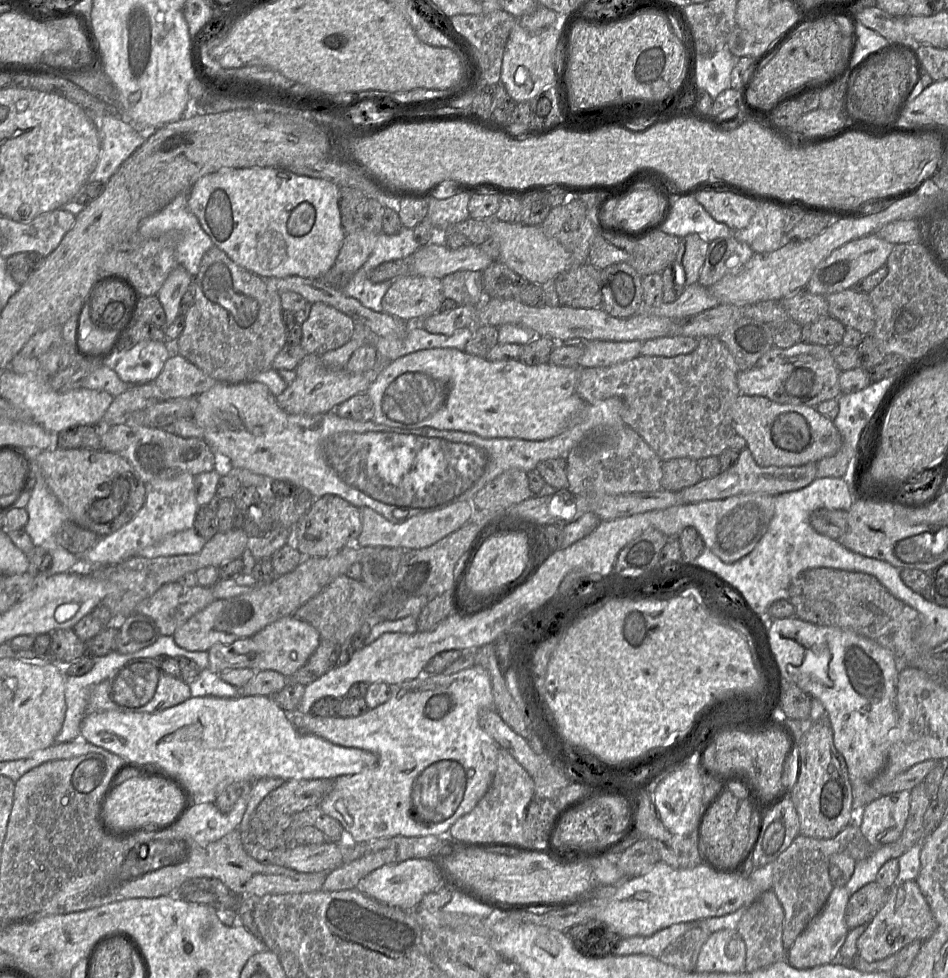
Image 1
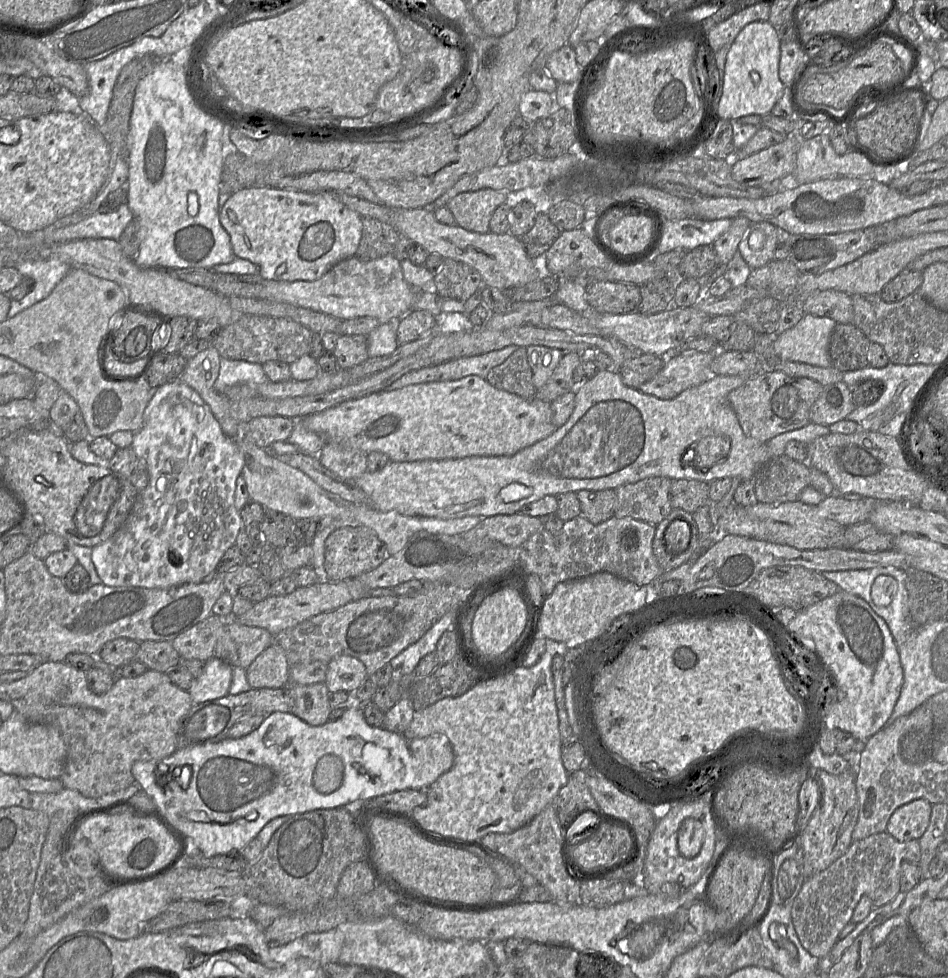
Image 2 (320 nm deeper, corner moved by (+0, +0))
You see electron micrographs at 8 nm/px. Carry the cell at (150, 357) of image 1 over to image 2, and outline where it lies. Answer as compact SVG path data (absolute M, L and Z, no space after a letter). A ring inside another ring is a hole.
M180 379L166 383L153 390L147 408L144 412L144 425L134 433L132 449L144 460L149 483L138 493L136 501L122 526L106 541L92 548L91 559L103 584L107 586L135 586L144 588L167 588L184 583L200 583L209 579L217 569L217 565L224 553L235 545L236 538L244 523L240 511L235 507L236 483L244 466L244 457L234 440L228 437L213 415L209 406L200 395Z

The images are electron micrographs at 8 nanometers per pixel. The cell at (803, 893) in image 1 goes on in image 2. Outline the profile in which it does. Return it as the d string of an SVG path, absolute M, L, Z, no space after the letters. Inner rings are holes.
M887 832L871 835L852 842L848 851L825 870L807 878L791 905L791 918L802 946L814 957L823 958L837 942L837 937L847 923L863 895L867 895L873 907L891 901L900 892L900 876L903 863L919 865L921 849L919 840L900 842Z

